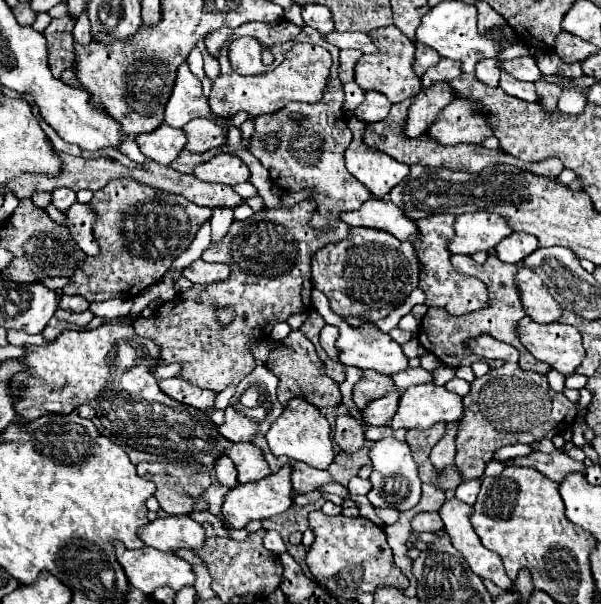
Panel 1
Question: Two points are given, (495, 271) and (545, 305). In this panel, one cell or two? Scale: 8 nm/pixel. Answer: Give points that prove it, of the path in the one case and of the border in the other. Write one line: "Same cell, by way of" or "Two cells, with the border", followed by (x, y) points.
Two cells, with the border (518, 265), (515, 274), (515, 286), (517, 292), (519, 292), (520, 301), (524, 313), (526, 315)

